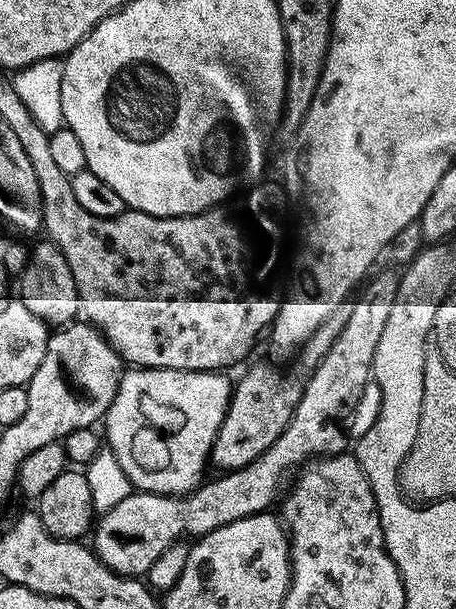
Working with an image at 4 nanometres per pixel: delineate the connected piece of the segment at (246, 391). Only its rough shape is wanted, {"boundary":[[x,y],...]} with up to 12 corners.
{"boundary":[[271,363],[234,384],[209,463],[249,465],[289,425],[304,380]]}

